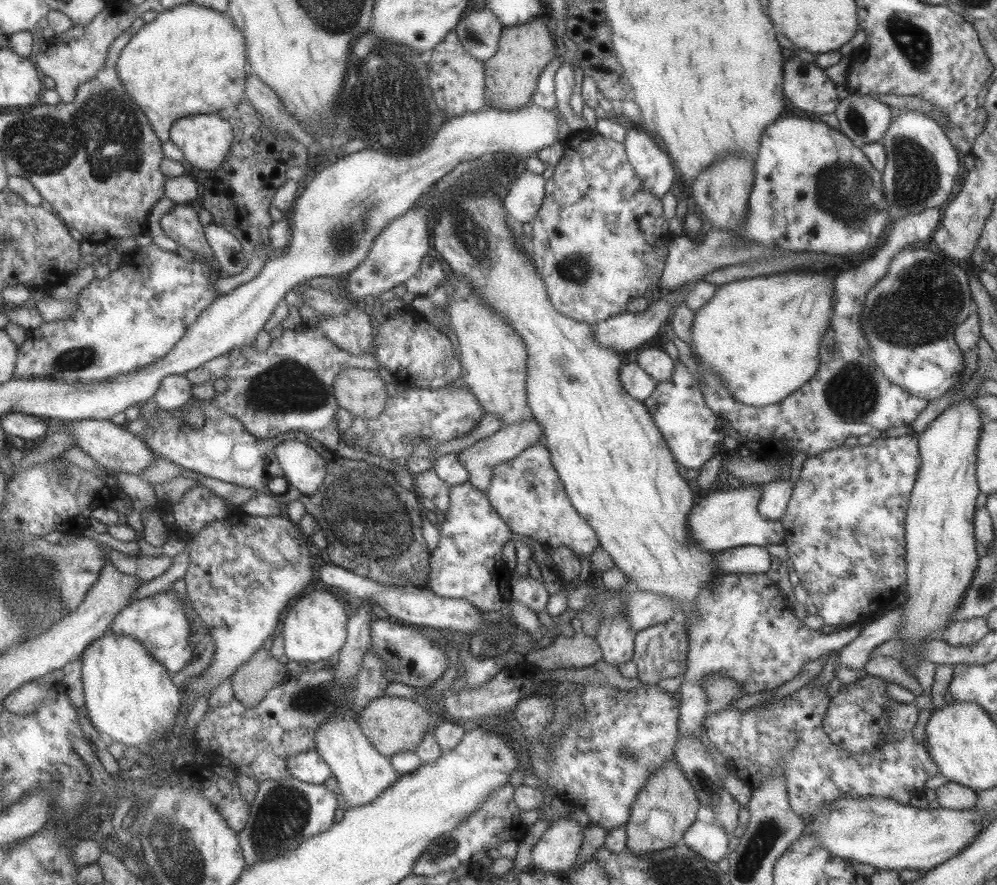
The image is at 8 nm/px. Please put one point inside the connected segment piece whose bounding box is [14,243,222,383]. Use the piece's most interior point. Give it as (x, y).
(133, 317)

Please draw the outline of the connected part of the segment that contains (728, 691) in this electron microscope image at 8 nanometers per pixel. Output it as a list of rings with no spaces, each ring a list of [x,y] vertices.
[[[718,672],[707,674],[703,680],[703,687],[709,696],[708,714],[728,709],[735,700],[737,701],[742,696],[744,691],[733,678]]]

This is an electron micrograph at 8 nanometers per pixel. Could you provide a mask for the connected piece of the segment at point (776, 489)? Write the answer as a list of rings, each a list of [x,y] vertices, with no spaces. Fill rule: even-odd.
[[[789,479],[770,481],[763,485],[759,515],[766,520],[781,520],[792,498],[794,485]]]

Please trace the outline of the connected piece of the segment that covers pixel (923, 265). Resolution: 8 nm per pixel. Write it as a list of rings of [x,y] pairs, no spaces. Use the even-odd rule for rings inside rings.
[[[906,247],[892,259],[888,274],[866,295],[861,325],[872,349],[874,364],[890,382],[914,396],[928,399],[929,402],[941,397],[961,379],[965,369],[964,355],[957,347],[954,333],[969,317],[972,302],[968,274],[957,262],[941,252]]]

